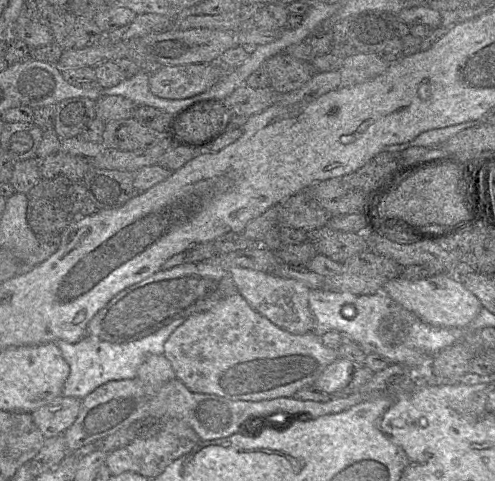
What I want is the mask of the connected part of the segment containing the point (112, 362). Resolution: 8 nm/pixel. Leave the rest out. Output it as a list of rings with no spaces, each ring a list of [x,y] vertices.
[[[185,319],[174,320],[151,335],[121,344],[102,341],[91,336],[84,336],[76,343],[57,340],[55,343],[69,366],[69,375],[61,391],[62,396],[83,399],[97,387],[109,381],[135,379],[138,368],[148,356],[163,354],[165,341]]]

